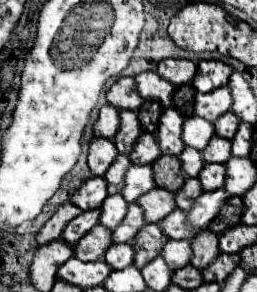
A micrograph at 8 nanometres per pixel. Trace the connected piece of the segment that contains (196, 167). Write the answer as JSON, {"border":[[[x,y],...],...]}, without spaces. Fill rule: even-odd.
{"border":[[[185,148],[181,152],[179,160],[181,160],[181,166],[183,166],[183,170],[185,170],[187,176],[197,176],[201,172],[201,168],[205,166],[205,162],[201,158],[201,152],[195,150],[195,148]]]}

